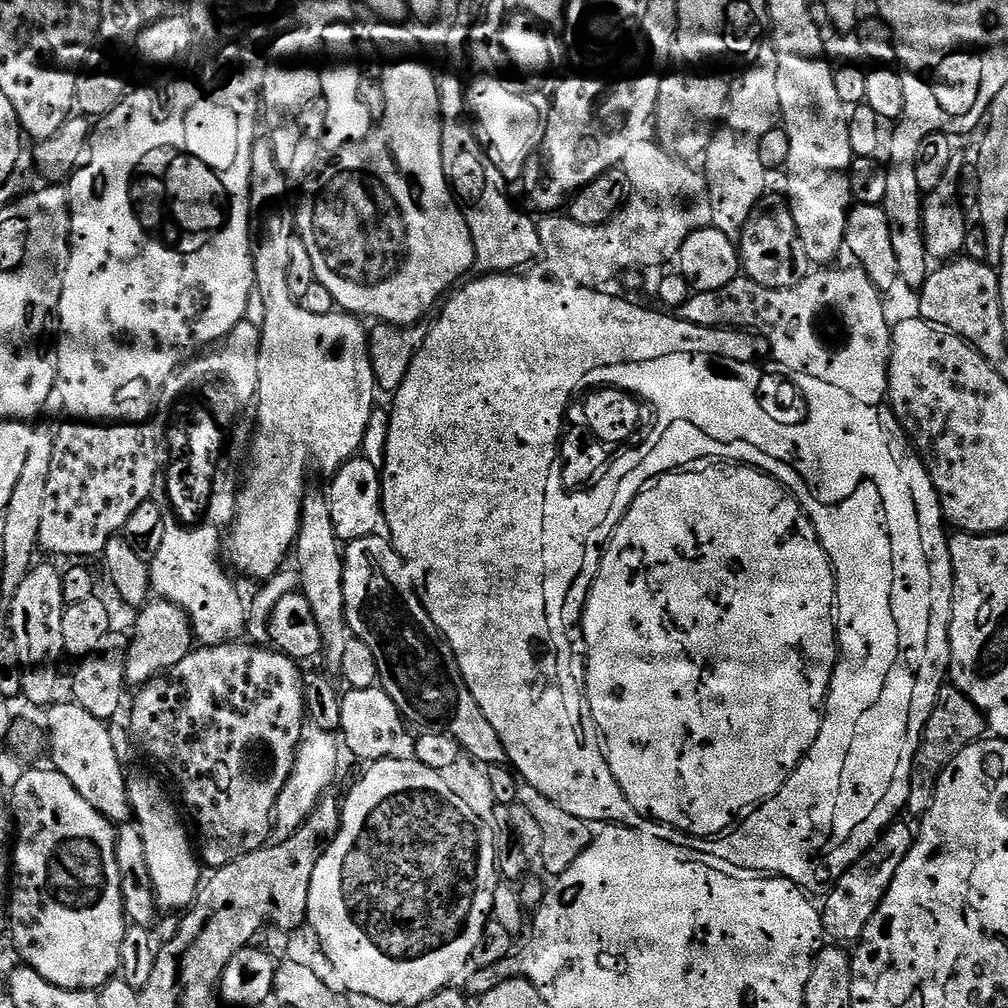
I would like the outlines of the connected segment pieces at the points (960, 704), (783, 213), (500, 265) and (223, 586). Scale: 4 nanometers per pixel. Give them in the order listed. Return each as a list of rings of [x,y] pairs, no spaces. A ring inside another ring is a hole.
[[[944,685],[936,699],[934,710],[927,719],[920,738],[919,748],[915,754],[915,762],[911,768],[911,788],[908,795],[907,813],[923,817],[932,805],[933,794],[936,792],[936,780],[940,771],[949,764],[968,744],[974,744],[985,735],[986,725],[984,713],[966,698],[955,685]]]
[[[765,195],[760,207],[746,222],[738,241],[743,275],[767,288],[793,288],[808,279],[810,271],[806,246],[802,246],[794,214],[785,197],[780,196]]]
[[[441,75],[438,80],[438,98],[440,99],[440,119],[442,121],[442,162],[444,172],[448,175],[448,183],[464,213],[466,226],[470,230],[470,238],[476,251],[475,271],[480,274],[512,274],[523,264],[541,255],[540,239],[536,229],[537,221],[531,220],[524,212],[519,212],[508,201],[509,193],[500,179],[500,172],[493,164],[493,157],[486,151],[485,145],[476,141],[470,125],[464,121],[466,114],[466,84],[456,76]]]
[[[166,526],[162,532],[162,546],[150,561],[148,573],[152,583],[151,591],[159,599],[169,600],[188,616],[192,624],[192,635],[201,645],[231,644],[245,635],[248,626],[246,600],[240,597],[234,581],[228,577],[229,569],[224,569],[222,559],[222,532],[216,528],[172,528]]]

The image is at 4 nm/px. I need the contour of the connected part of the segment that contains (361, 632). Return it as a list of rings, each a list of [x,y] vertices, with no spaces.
[[[384,534],[358,538],[351,541],[342,553],[345,622],[348,623],[348,630],[355,639],[370,646],[370,651],[374,654],[374,662],[378,662],[379,687],[383,688],[386,694],[390,694],[390,698],[394,698],[394,706],[398,706],[405,721],[409,725],[425,724],[424,728],[433,733],[444,733],[456,739],[463,751],[481,766],[507,765],[508,755],[494,726],[490,726],[486,714],[482,714],[478,702],[474,702],[474,694],[470,694],[462,678],[451,648],[434,626],[432,613],[424,608],[417,585],[415,583],[412,585],[408,581],[409,573],[395,548],[392,547],[391,539]]]

